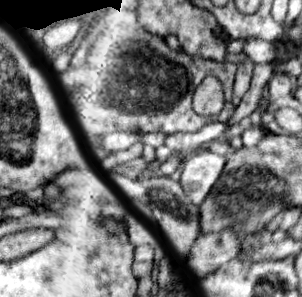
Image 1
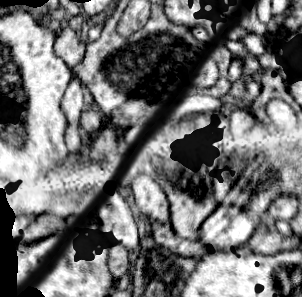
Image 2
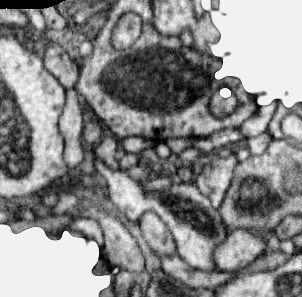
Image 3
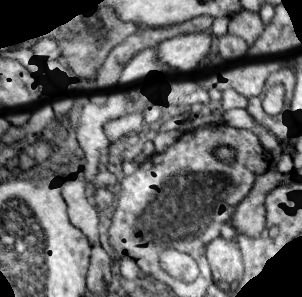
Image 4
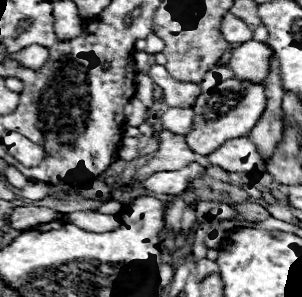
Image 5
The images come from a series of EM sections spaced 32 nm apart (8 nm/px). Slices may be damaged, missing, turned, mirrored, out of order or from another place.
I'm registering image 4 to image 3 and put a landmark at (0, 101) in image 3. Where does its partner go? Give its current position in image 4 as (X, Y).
(36, 271)

